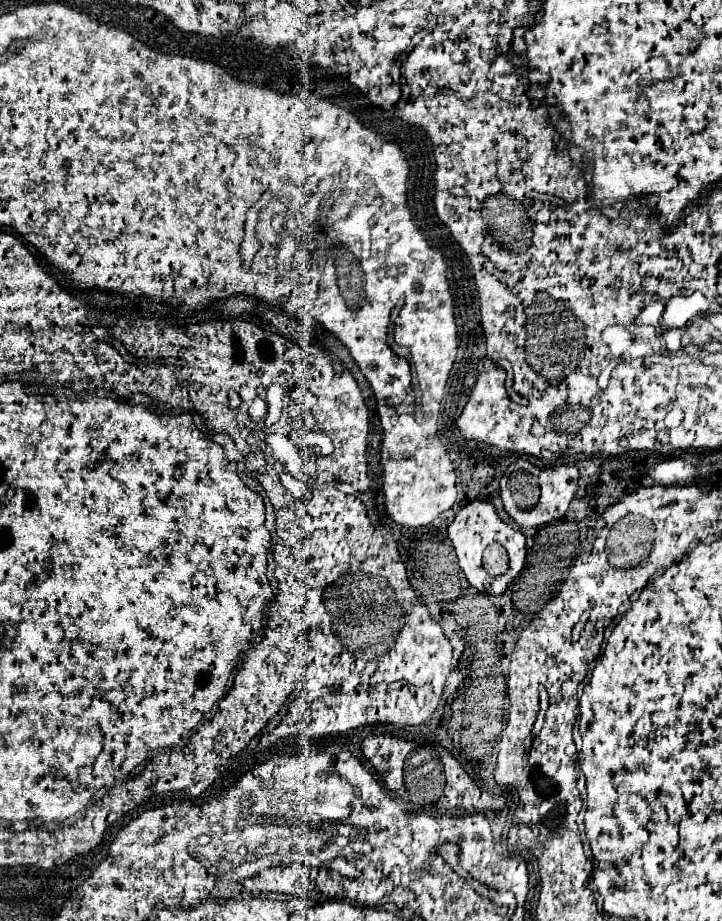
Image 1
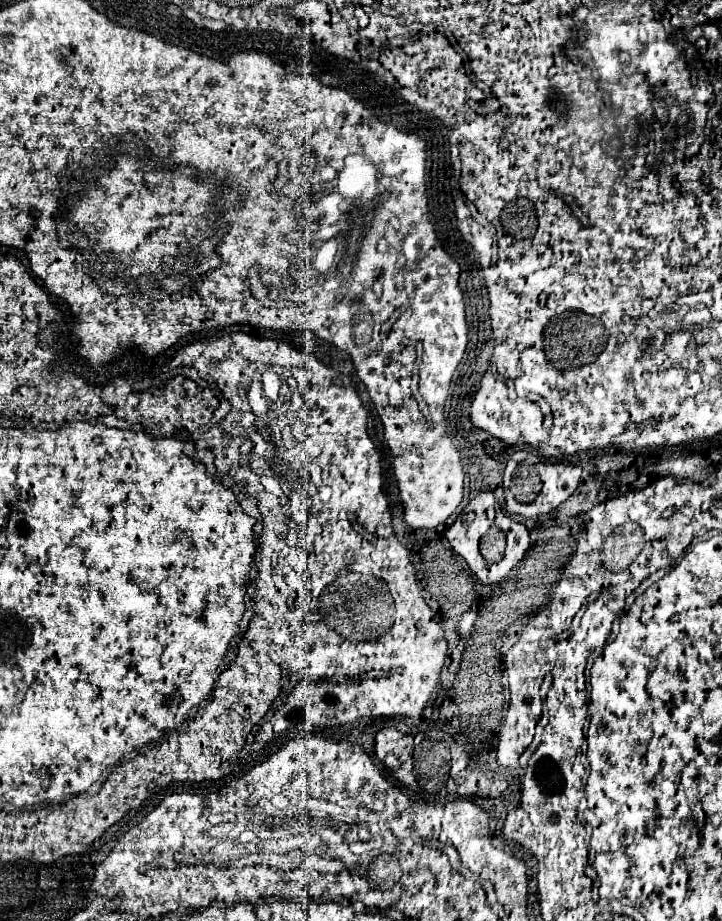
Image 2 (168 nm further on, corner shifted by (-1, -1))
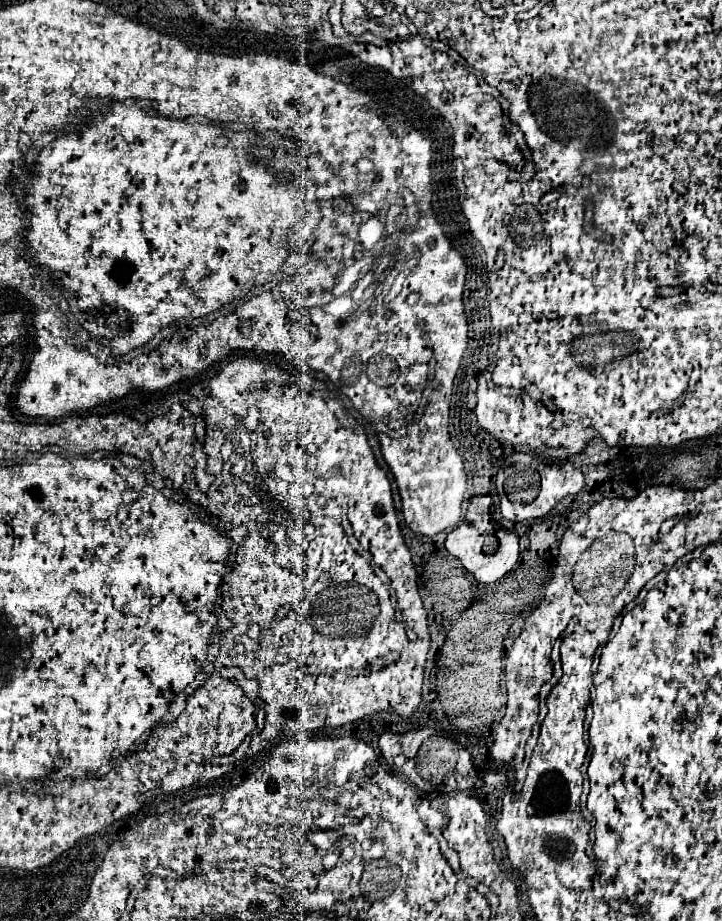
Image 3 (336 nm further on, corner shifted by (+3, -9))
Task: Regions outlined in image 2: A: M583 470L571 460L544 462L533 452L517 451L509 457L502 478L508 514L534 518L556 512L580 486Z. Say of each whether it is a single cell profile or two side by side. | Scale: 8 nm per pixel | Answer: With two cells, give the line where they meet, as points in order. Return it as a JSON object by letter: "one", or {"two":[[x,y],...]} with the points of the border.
{"A":"one"}

